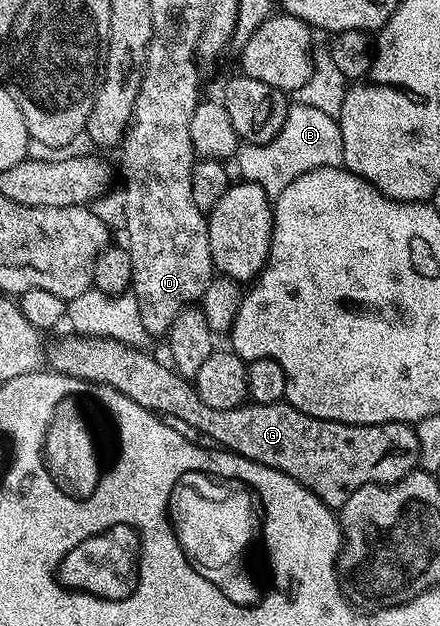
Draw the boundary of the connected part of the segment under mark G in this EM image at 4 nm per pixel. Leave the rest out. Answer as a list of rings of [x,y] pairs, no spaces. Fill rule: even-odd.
[[[59,337],[48,344],[45,349],[45,361],[54,372],[61,375],[76,377],[82,381],[92,381],[113,387],[121,391],[121,395],[129,395],[133,403],[141,403],[151,413],[158,413],[160,417],[174,415],[189,423],[196,429],[200,438],[208,437],[208,442],[214,443],[220,450],[235,453],[250,461],[261,463],[270,469],[281,471],[289,475],[301,487],[311,490],[323,505],[328,505],[332,511],[343,508],[343,504],[357,491],[366,485],[391,485],[401,480],[405,475],[416,472],[420,468],[419,444],[414,428],[408,422],[394,421],[380,425],[346,425],[336,421],[326,421],[305,415],[297,407],[288,405],[286,400],[268,405],[244,403],[237,407],[218,409],[209,407],[205,399],[195,389],[194,384],[186,377],[180,377],[170,364],[158,361],[155,357],[143,353],[142,348],[126,345],[108,337]]]

